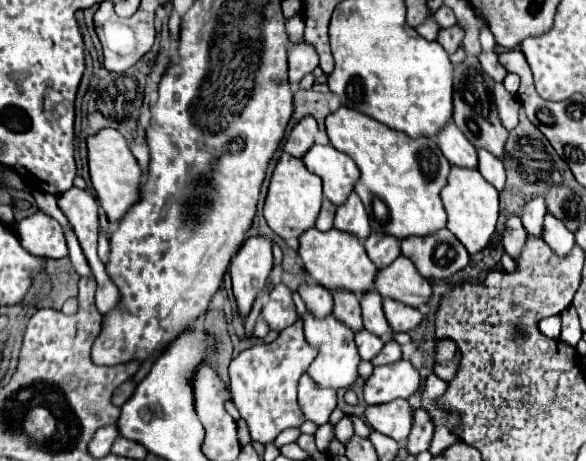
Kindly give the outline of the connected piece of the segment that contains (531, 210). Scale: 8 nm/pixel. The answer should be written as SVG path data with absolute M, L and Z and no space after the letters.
M535 197L531 199L523 213L521 213L521 221L523 221L523 227L527 229L527 233L531 237L543 237L543 217L547 213L547 207L545 207L545 199L543 197Z

